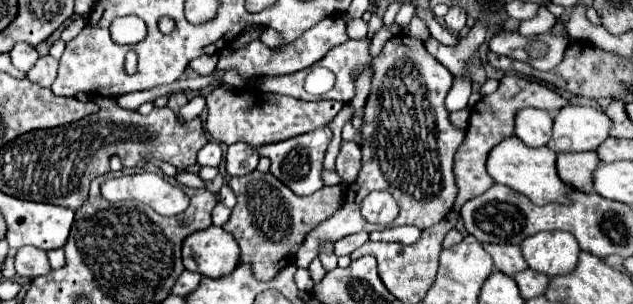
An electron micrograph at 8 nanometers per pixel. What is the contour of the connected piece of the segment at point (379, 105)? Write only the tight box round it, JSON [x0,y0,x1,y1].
[297,33,465,267]

